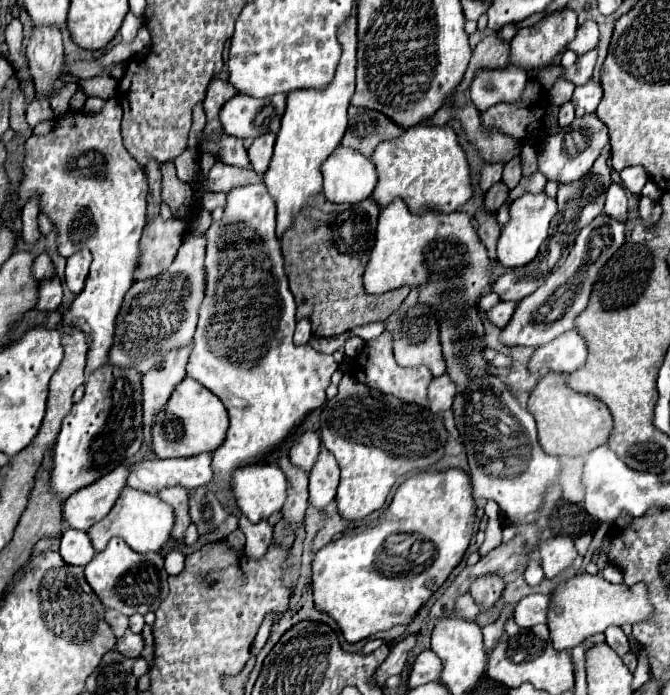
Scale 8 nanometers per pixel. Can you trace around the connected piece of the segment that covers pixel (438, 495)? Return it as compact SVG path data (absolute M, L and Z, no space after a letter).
M462 468L412 474L374 522L326 544L314 556L314 604L338 622L348 642L358 642L396 624L410 624L418 608L462 560L474 536L474 518L470 476Z

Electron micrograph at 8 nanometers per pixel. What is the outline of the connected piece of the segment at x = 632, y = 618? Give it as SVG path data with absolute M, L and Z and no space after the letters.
M576 574L552 594L552 608L548 614L550 640L556 650L570 650L582 644L586 638L606 632L610 626L622 628L624 624L640 624L654 616L654 606L650 602L650 592L644 582L634 586L612 584L600 574Z

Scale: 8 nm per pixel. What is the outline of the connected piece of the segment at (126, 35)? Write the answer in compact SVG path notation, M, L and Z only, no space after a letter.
M128 14L126 16L126 20L124 20L124 24L122 24L122 28L120 28L120 36L122 36L122 42L134 42L134 38L136 38L136 32L138 32L138 28L142 26L142 22L138 22L132 14Z

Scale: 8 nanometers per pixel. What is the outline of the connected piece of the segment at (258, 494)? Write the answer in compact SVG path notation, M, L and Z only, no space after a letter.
M262 462L262 464L252 464L252 468L242 468L240 472L236 472L236 480L232 480L232 484L236 484L238 508L250 522L268 520L272 514L280 512L286 502L288 480L286 480L284 472L280 472L280 466L276 466L276 464Z

